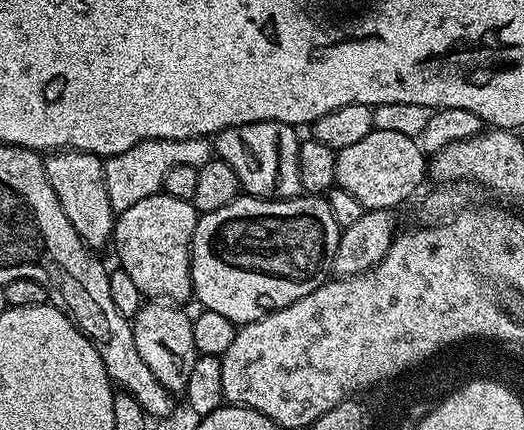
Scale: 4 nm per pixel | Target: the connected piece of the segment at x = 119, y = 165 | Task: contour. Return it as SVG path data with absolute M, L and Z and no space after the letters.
M209 138L194 139L150 139L130 147L130 151L122 151L122 155L109 157L104 161L104 178L106 191L110 195L110 207L117 214L126 211L126 207L134 207L141 199L161 192L166 175L174 167L194 167L200 169L207 161L213 160L214 145Z

